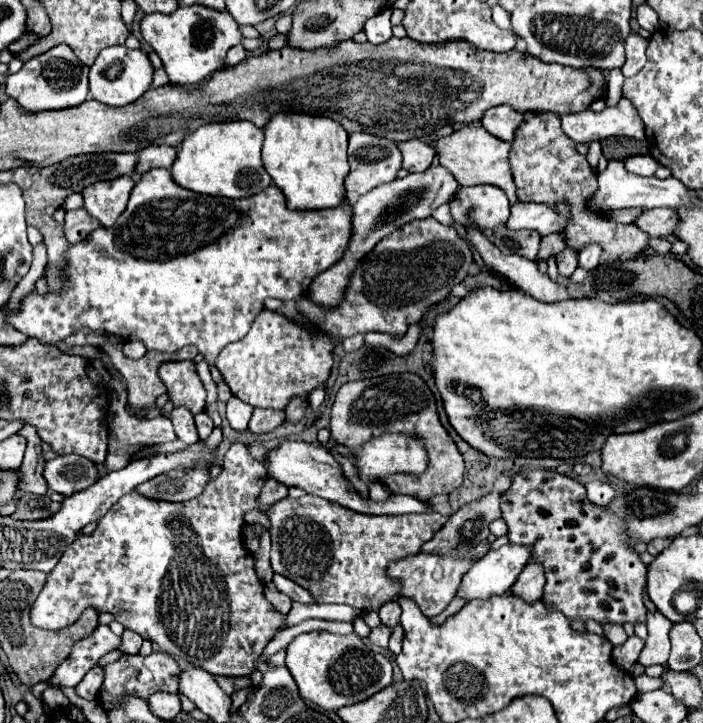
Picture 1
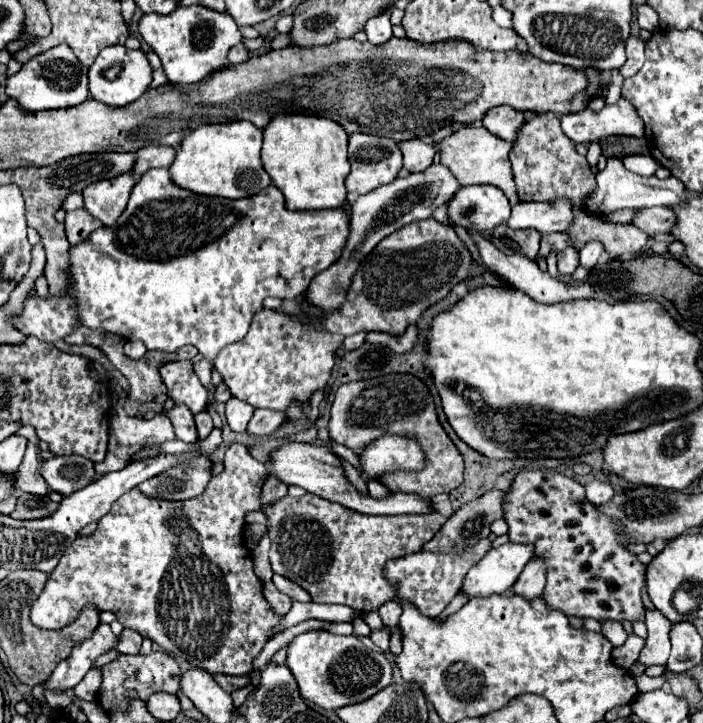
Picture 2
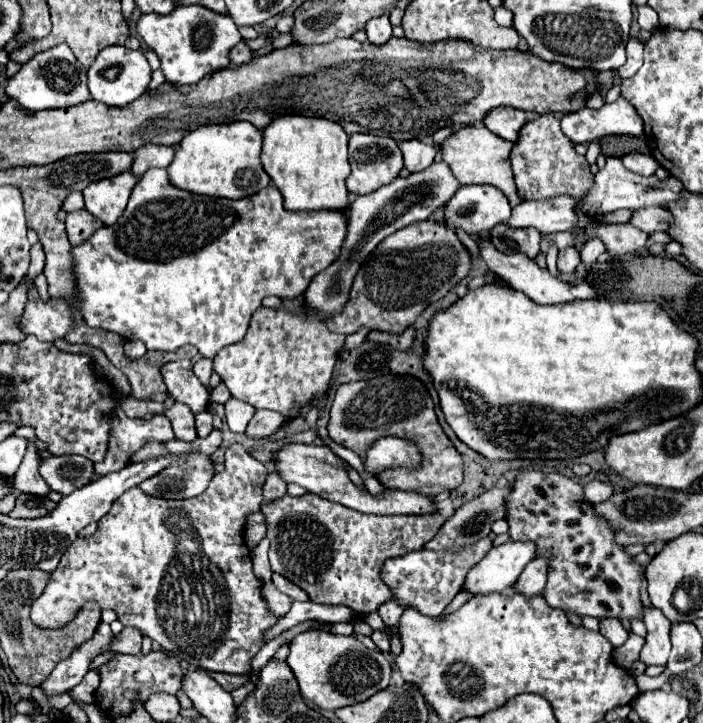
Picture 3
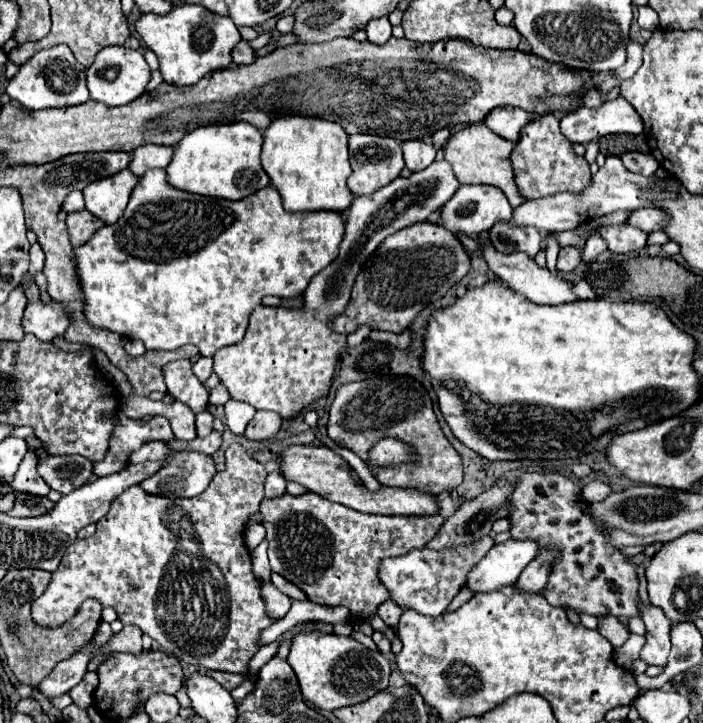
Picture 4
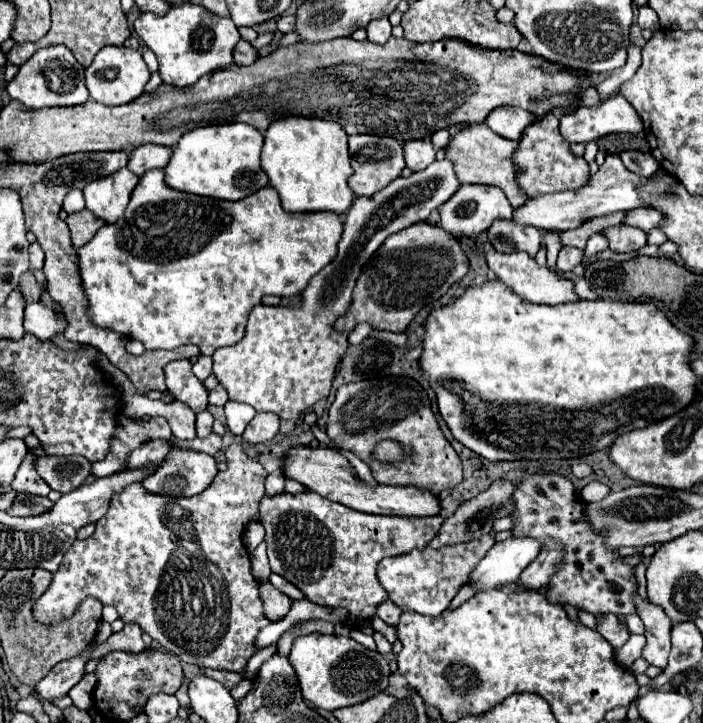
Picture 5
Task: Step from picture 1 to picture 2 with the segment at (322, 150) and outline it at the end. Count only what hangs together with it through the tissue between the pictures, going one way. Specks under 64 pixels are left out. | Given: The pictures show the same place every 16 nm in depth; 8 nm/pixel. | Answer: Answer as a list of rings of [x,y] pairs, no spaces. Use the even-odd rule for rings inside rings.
[[[276,114],[264,128],[262,164],[264,170],[270,174],[270,178],[274,180],[274,186],[284,194],[286,206],[290,210],[338,208],[346,202],[344,178],[350,174],[346,146],[348,146],[348,134],[334,120],[318,116],[300,116],[300,114]]]

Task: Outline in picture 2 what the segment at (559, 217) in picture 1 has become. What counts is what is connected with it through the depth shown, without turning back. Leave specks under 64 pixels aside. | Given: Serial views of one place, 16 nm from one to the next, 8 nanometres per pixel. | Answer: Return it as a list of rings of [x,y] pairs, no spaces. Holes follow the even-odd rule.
[[[558,200],[556,204],[546,202],[520,202],[512,206],[508,226],[512,230],[532,228],[542,236],[552,232],[564,232],[572,222],[572,204],[570,200]]]

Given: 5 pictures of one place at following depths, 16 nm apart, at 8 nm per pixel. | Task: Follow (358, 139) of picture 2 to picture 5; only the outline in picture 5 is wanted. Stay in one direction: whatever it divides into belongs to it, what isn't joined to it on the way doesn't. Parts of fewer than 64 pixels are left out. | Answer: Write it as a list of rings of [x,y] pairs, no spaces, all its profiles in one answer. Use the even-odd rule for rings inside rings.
[[[356,134],[350,136],[350,162],[354,174],[348,178],[348,186],[356,196],[370,196],[380,188],[388,186],[394,178],[400,176],[404,164],[402,144],[388,136],[372,136],[372,134]]]

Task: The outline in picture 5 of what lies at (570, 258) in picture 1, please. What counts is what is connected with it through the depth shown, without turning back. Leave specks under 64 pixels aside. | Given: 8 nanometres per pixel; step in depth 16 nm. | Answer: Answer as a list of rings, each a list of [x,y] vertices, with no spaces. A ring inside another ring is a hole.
[[[564,246],[558,254],[558,270],[560,272],[570,272],[574,270],[578,264],[582,262],[582,250],[578,248],[572,248],[572,246]]]

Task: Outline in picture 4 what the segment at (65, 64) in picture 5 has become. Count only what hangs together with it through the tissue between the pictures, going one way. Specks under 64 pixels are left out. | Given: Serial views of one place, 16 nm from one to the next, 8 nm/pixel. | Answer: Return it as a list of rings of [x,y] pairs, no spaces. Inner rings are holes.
[[[58,44],[54,48],[48,48],[44,52],[36,52],[26,64],[20,66],[18,74],[8,80],[6,94],[12,100],[18,100],[28,110],[40,110],[40,108],[68,108],[82,104],[90,98],[86,88],[86,68],[74,58],[72,50],[66,44]],[[46,78],[62,78],[62,92],[54,90]]]

